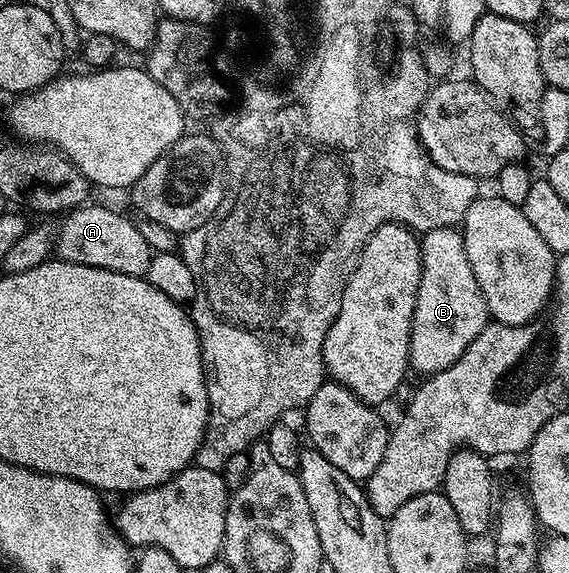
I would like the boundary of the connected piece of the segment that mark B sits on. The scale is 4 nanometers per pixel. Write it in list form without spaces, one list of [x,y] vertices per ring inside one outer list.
[[[444,226],[443,228],[435,228],[434,230],[426,230],[420,235],[421,244],[421,279],[419,280],[419,292],[415,300],[415,316],[411,324],[411,340],[409,341],[409,364],[414,371],[418,370],[421,376],[430,374],[438,374],[447,368],[451,368],[455,364],[455,360],[459,360],[459,356],[463,356],[463,352],[467,352],[467,348],[471,344],[471,340],[475,340],[475,336],[479,336],[479,332],[483,332],[483,328],[488,326],[491,321],[491,315],[483,292],[479,288],[479,284],[475,280],[475,272],[471,272],[471,260],[467,260],[467,248],[465,247],[465,236],[460,229]]]

